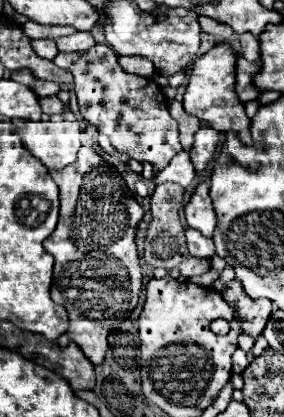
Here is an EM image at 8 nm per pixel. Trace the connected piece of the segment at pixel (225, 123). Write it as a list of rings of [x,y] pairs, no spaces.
[[[222,42],[214,48],[210,48],[204,56],[200,56],[194,62],[182,104],[188,114],[196,116],[202,122],[208,122],[218,132],[236,130],[240,134],[242,142],[246,146],[250,146],[252,144],[250,118],[246,116],[244,104],[240,102],[240,98],[236,94],[236,62],[238,62],[238,52],[230,44]]]

